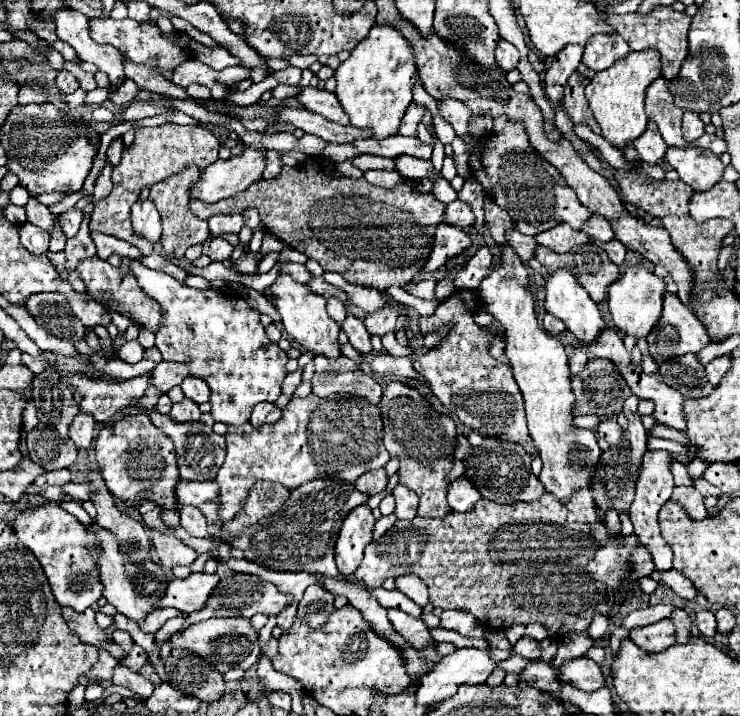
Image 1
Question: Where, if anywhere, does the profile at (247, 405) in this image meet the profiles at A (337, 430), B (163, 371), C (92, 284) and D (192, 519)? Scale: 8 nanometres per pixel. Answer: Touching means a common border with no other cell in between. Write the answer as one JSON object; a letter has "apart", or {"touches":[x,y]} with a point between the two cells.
{"A":{"touches":[240,424]},"B":{"touches":[179,362]},"C":{"touches":[151,298]},"D":"apart"}

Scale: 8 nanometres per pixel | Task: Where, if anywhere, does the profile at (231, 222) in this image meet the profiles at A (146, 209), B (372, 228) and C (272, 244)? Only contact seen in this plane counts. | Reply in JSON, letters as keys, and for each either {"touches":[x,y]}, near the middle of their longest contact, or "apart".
{"A":"apart","B":{"touches":[224,213]},"C":"apart"}

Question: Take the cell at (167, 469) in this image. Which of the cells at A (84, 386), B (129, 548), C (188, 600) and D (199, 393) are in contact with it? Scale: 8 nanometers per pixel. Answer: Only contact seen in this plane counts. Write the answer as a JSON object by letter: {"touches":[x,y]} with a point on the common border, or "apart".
{"A":{"touches":[111,421]},"B":{"touches":[107,486]},"C":"apart","D":"apart"}

